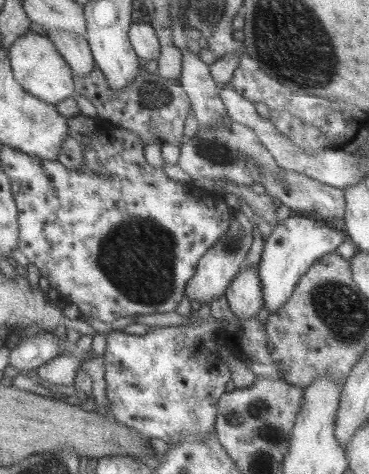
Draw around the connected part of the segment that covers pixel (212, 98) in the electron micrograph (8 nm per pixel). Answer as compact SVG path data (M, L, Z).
M188 48L181 50L181 74L178 83L188 96L191 113L198 128L215 125L223 119L225 107L219 98L219 87L211 79L209 65Z

